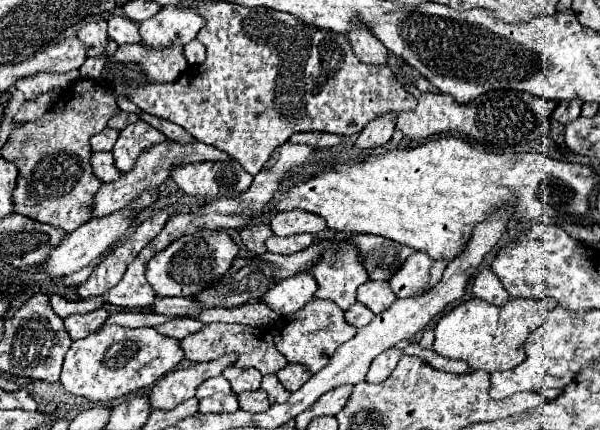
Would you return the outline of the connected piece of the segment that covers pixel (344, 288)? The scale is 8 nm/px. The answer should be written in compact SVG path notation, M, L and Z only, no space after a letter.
M347 243L323 253L321 263L309 269L309 273L319 281L315 297L331 299L343 311L355 303L357 287L369 279L355 253L357 251L351 245L347 247Z

